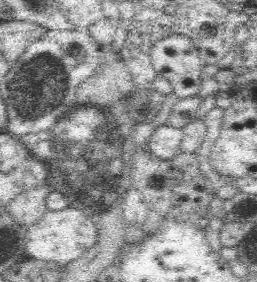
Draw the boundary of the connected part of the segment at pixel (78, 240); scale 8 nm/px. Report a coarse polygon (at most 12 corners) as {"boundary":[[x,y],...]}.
{"boundary":[[47,212],[29,226],[30,259],[65,266],[97,240],[81,212]]}

